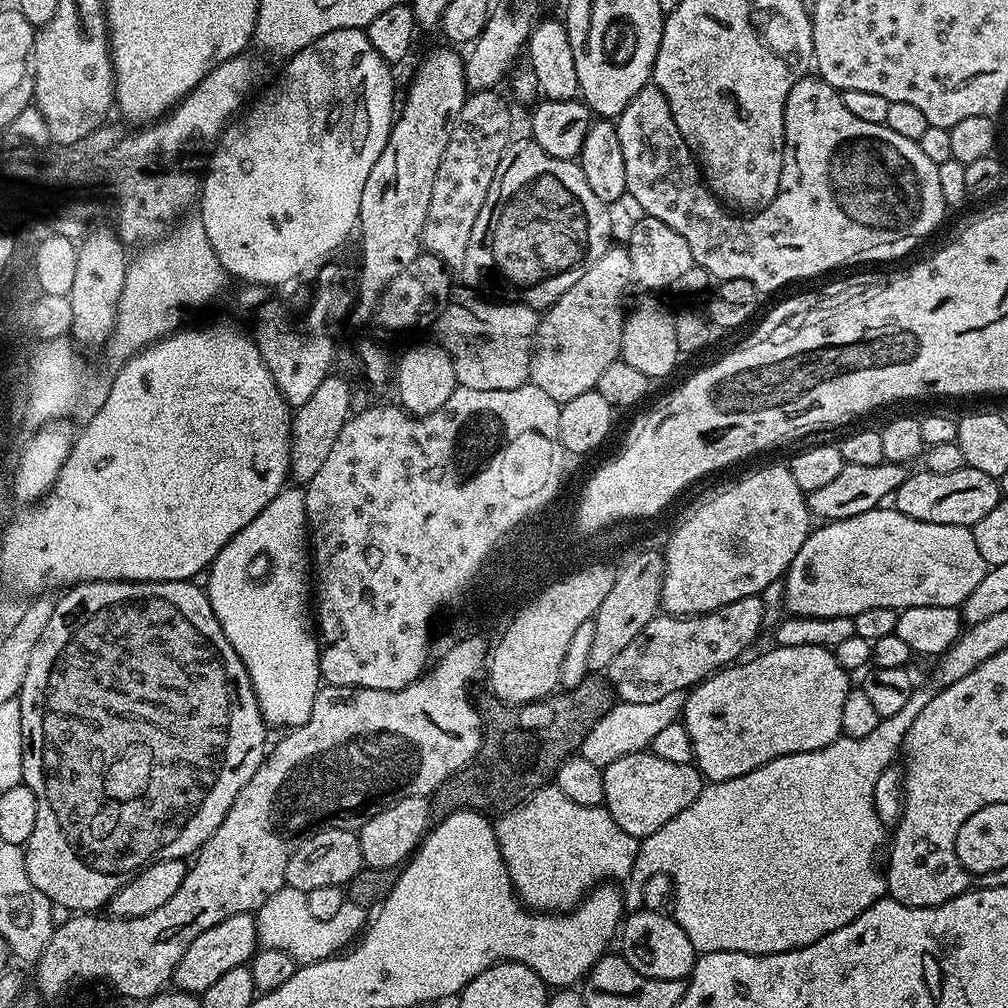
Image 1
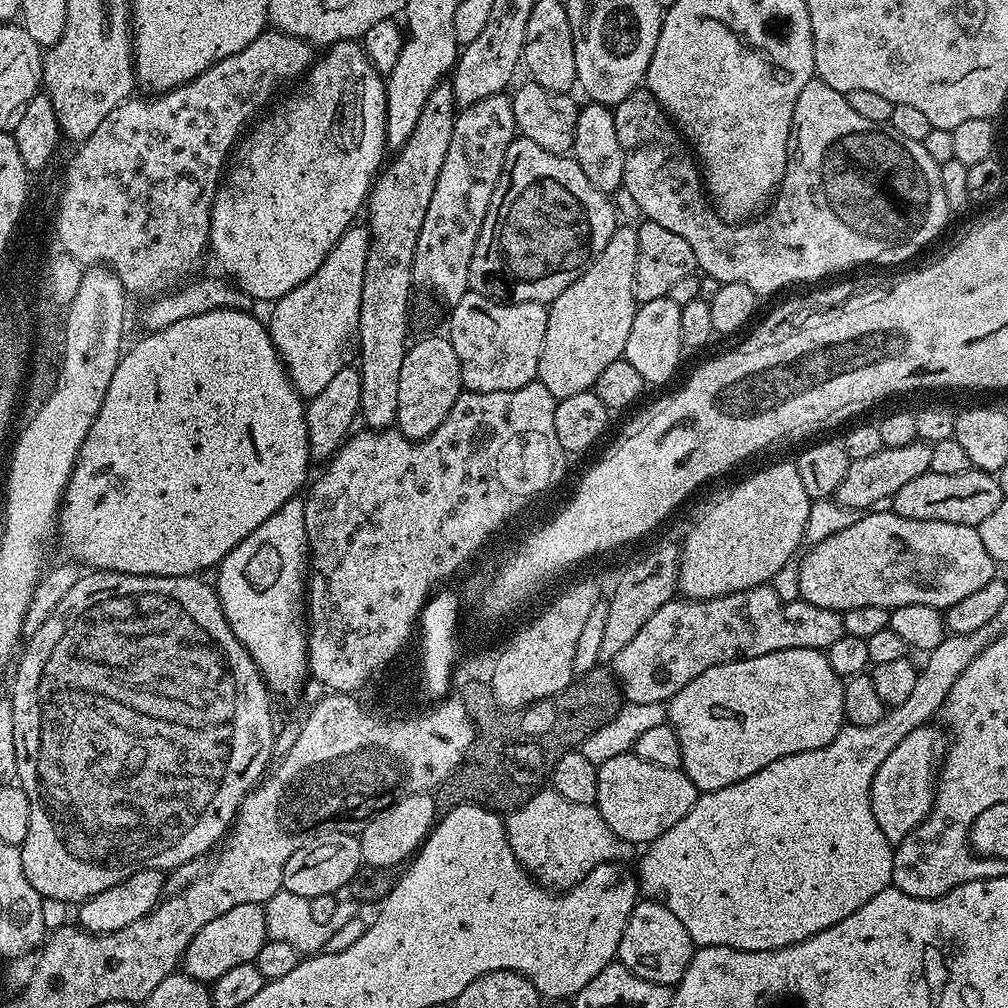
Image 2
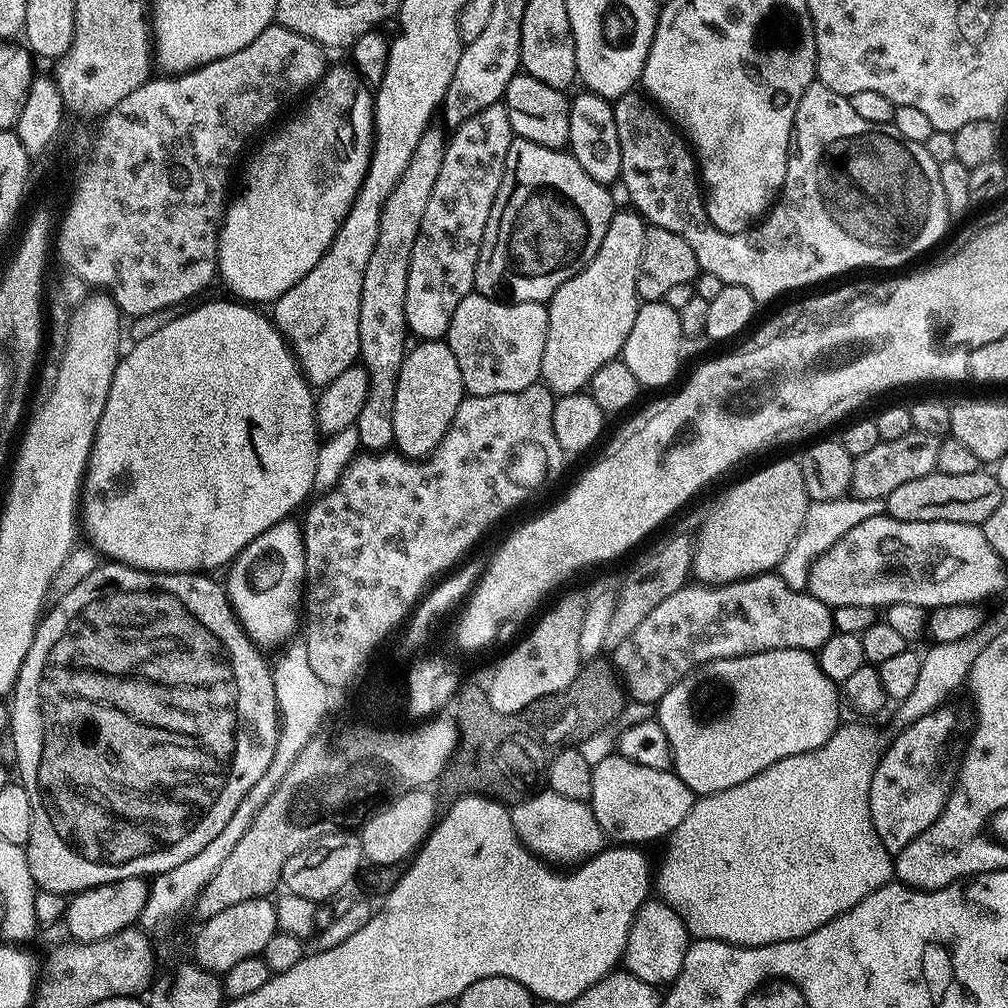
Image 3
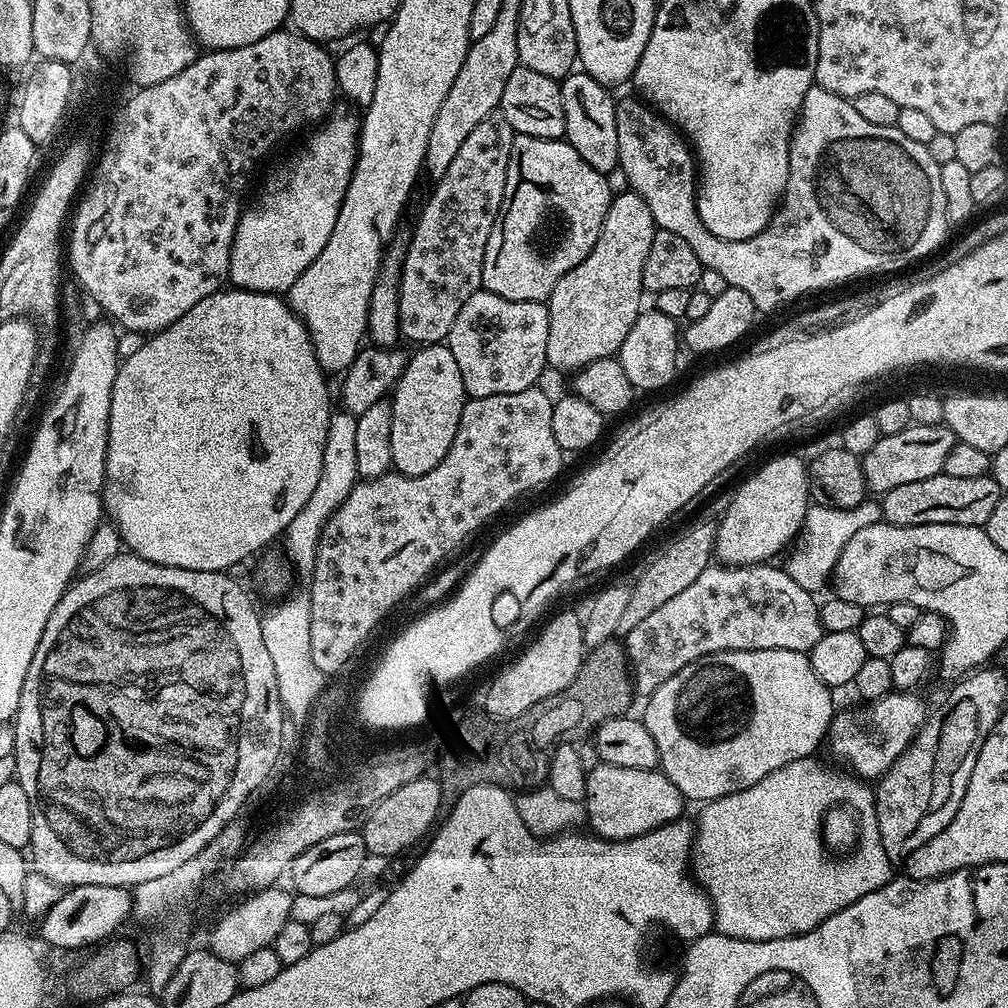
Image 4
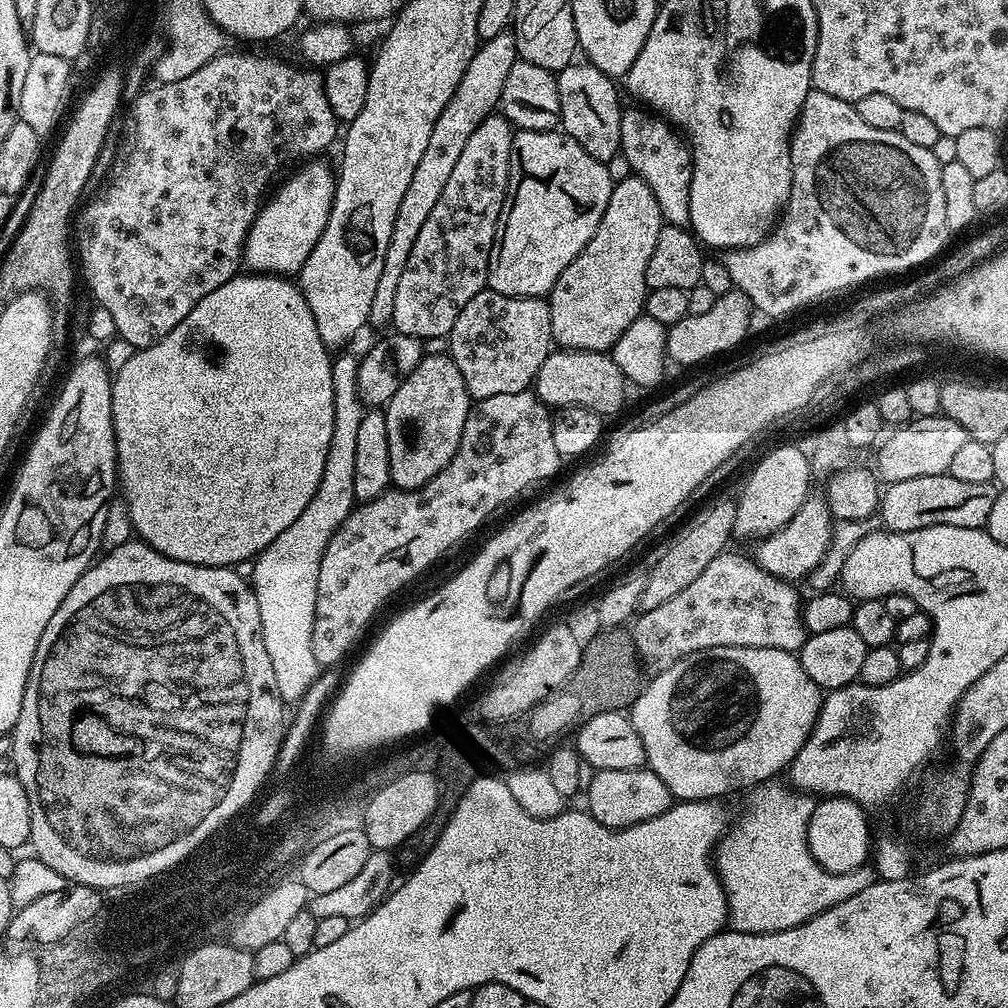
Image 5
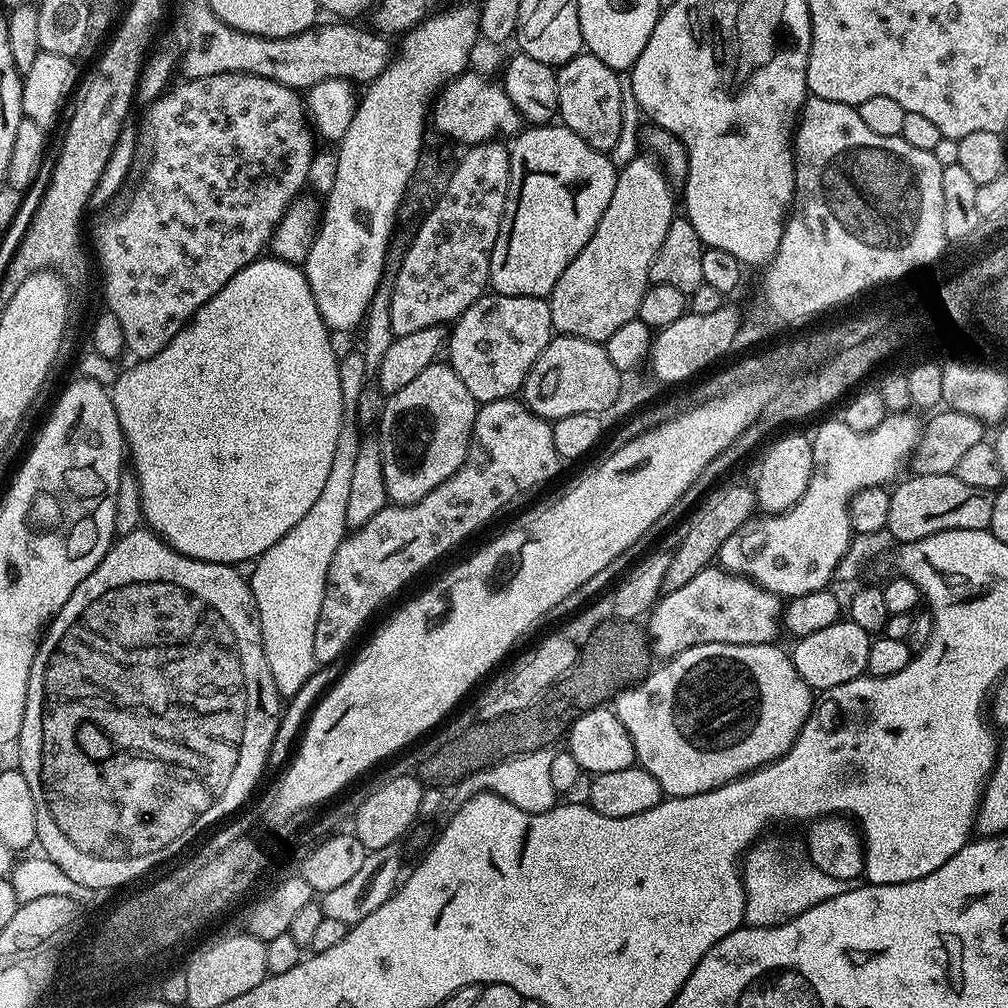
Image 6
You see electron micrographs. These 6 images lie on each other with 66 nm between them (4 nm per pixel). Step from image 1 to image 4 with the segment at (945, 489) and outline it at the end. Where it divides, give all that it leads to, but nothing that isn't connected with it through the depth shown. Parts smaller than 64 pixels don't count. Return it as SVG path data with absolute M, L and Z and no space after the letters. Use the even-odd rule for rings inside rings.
M943 474L922 478L922 482L906 482L906 486L894 486L894 490L883 493L879 501L883 512L883 523L902 526L926 526L927 524L961 524L962 526L982 526L990 518L994 506L998 506L1002 490L991 475L982 478L950 478Z

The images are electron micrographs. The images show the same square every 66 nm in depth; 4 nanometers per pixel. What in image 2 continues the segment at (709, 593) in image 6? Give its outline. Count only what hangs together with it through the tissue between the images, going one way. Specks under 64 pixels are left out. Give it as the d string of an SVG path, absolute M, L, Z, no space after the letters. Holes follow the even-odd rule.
M759 584L750 590L738 590L734 594L726 594L709 600L689 600L673 598L668 600L650 618L646 618L638 634L630 638L618 654L610 661L612 674L620 685L620 695L627 703L665 703L686 682L690 682L702 670L710 670L710 666L725 664L731 660L758 658L762 654L770 654L778 650L818 650L824 652L845 636L844 621L841 613L814 606L799 598L784 600L776 592L775 587Z

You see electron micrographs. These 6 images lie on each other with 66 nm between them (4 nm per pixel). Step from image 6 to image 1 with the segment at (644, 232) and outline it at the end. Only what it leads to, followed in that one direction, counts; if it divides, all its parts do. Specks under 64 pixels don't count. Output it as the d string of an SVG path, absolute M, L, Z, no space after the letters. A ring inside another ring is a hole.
M610 246L562 298L558 298L552 307L543 313L540 321L540 331L536 333L536 343L532 353L532 375L531 383L538 385L550 398L554 398L557 404L562 405L570 402L570 398L578 398L578 394L586 394L593 391L602 378L602 370L610 366L621 355L620 343L624 333L624 322L626 311L624 312L624 291L632 280L630 270L630 254L627 247Z

